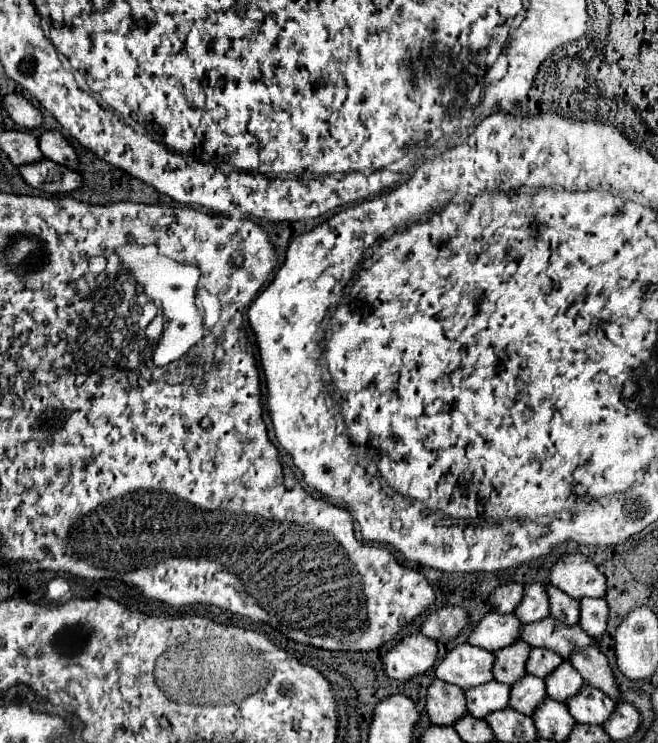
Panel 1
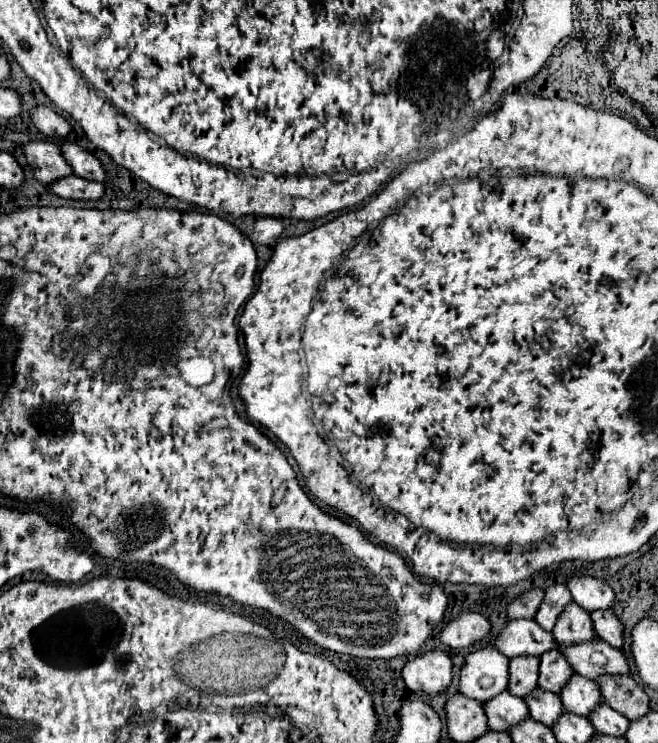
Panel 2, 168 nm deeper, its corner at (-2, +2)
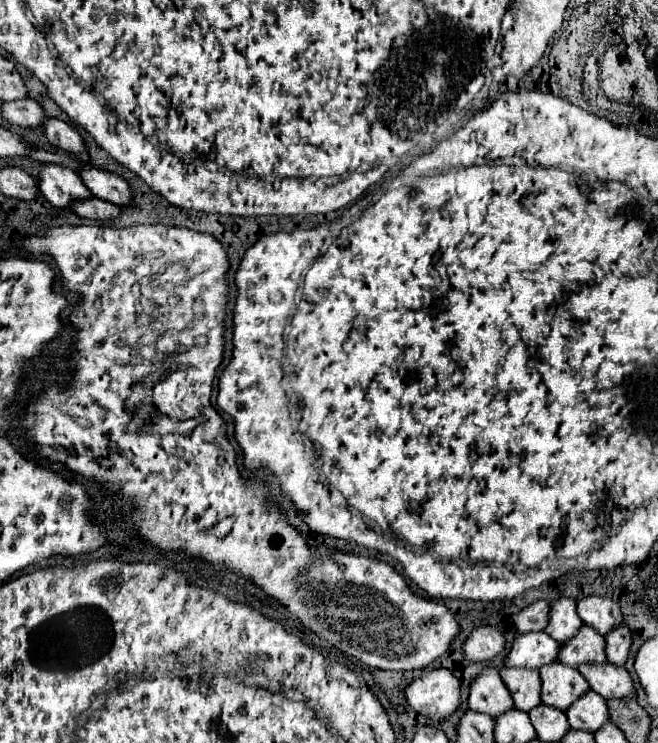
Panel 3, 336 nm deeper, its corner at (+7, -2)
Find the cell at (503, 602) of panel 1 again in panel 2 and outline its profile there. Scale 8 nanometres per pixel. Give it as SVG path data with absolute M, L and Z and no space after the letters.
M533 588L507 604L507 618L533 618L543 600L543 590Z

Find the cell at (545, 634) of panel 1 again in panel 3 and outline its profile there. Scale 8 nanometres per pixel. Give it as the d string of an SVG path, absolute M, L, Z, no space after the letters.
M610 662L606 664L586 664L586 668L578 668L582 676L590 682L590 688L604 696L606 700L622 700L636 698L632 676L626 668L618 668Z

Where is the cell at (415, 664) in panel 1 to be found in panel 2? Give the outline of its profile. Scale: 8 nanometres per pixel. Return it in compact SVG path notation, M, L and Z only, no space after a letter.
M433 648L409 658L401 670L401 676L409 690L419 690L435 696L449 686L451 670L451 658L443 650Z

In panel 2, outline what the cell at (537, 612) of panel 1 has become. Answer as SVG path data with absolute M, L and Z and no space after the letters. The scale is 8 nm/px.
M555 584L545 590L545 598L535 614L535 620L543 630L551 630L555 626L557 616L571 602L571 592L567 592L565 584Z

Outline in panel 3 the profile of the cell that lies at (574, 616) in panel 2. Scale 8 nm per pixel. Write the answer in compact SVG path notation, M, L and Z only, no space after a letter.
M582 626L582 632L570 640L570 644L562 644L560 662L572 668L580 664L602 664L606 662L606 640L602 634L594 632L590 626Z

